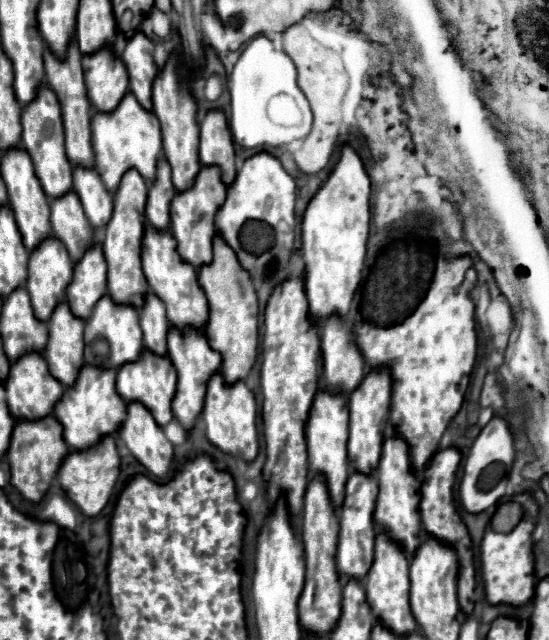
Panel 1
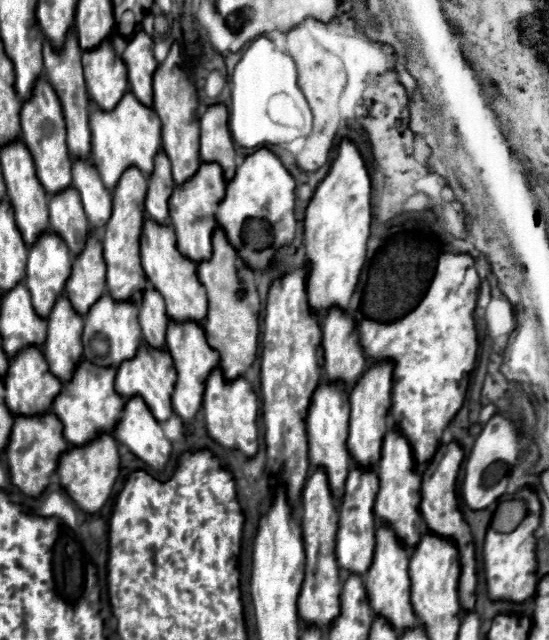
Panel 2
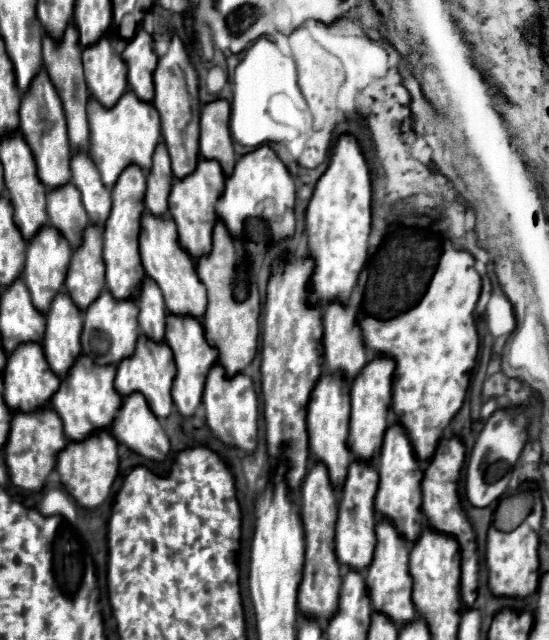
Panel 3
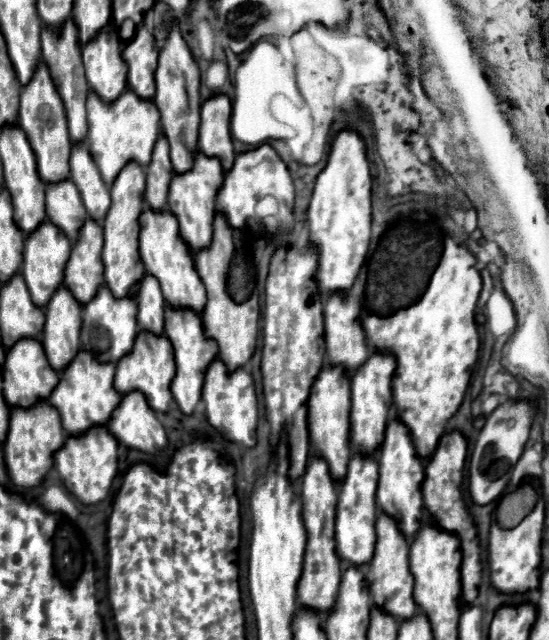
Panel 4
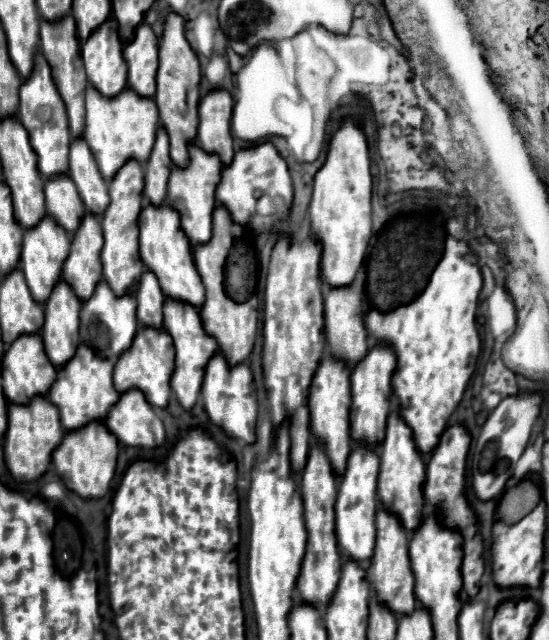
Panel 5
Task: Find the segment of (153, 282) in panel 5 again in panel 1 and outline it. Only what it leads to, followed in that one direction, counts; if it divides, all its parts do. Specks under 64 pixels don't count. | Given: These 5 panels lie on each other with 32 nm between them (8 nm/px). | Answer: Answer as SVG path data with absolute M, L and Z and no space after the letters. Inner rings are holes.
M148 292L148 300L144 300L144 308L140 310L140 328L144 336L144 346L152 352L166 354L166 336L168 336L168 318L164 310L164 302Z

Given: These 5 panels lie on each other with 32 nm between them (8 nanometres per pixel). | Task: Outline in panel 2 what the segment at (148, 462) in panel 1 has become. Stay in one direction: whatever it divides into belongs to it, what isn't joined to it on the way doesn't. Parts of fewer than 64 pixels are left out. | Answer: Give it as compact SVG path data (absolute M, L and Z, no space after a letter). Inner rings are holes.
M126 400L122 418L114 428L114 438L126 444L152 470L164 470L170 460L172 442L164 436L162 426L156 424L152 412L144 408L144 400Z

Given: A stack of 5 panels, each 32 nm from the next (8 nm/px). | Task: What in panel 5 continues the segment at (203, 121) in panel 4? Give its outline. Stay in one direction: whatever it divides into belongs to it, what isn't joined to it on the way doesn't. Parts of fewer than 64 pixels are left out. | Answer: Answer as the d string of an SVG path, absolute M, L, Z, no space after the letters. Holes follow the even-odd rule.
M224 88L210 90L198 102L198 144L220 156L222 164L230 164L234 156L232 148L232 96Z

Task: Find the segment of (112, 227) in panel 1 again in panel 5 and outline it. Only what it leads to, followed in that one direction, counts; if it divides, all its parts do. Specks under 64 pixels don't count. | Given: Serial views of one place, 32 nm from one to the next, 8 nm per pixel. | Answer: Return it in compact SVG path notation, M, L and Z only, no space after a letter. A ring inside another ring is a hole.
M128 160L108 182L110 204L102 216L104 246L100 252L100 260L102 260L102 276L118 296L128 294L130 286L144 272L144 264L138 254L138 216L142 210L142 190L144 190L144 168L138 160Z

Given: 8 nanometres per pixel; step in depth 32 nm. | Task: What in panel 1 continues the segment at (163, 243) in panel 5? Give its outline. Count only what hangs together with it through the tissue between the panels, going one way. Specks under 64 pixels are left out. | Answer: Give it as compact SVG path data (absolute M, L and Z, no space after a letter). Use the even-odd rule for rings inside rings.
M146 222L144 228L144 244L142 244L142 268L144 268L144 276L152 288L152 292L156 292L164 306L166 306L166 316L170 320L170 324L182 328L182 326L196 326L196 328L204 328L208 322L208 300L204 296L204 290L198 284L198 276L196 270L192 268L192 264L184 262L176 250L176 238L172 236L172 230L168 228L168 232L156 232L156 228L152 228L152 224Z

